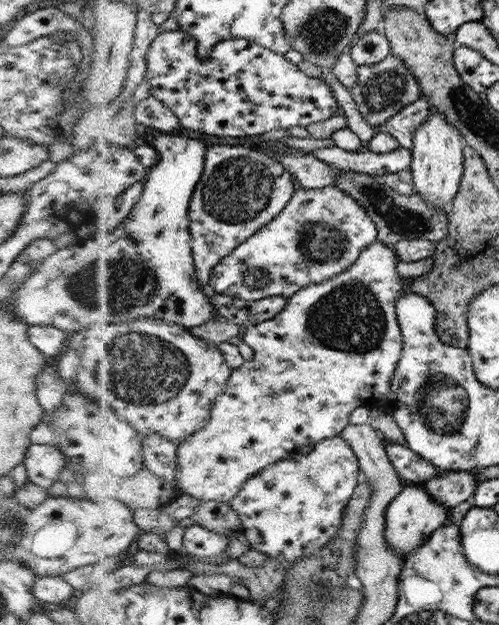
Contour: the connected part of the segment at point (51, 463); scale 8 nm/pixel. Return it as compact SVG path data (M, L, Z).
M31 443L23 463L28 481L48 492L67 462L68 458L56 445Z

